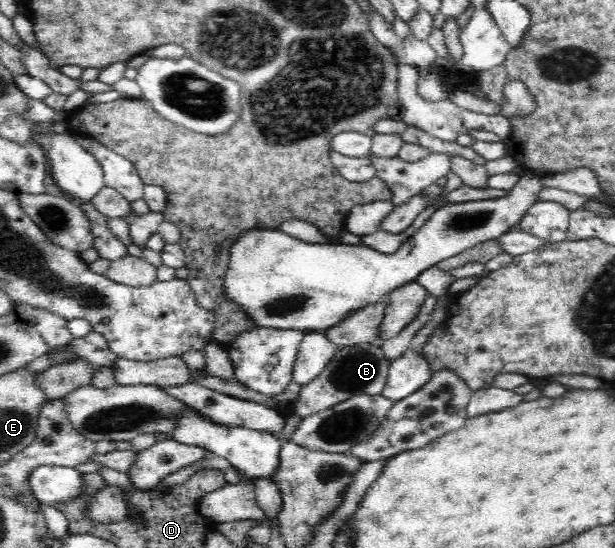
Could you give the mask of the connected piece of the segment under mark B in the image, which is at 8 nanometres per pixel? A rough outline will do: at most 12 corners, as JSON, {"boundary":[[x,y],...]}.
{"boundary":[[379,344],[342,346],[285,413],[305,419],[358,394],[380,395]]}

